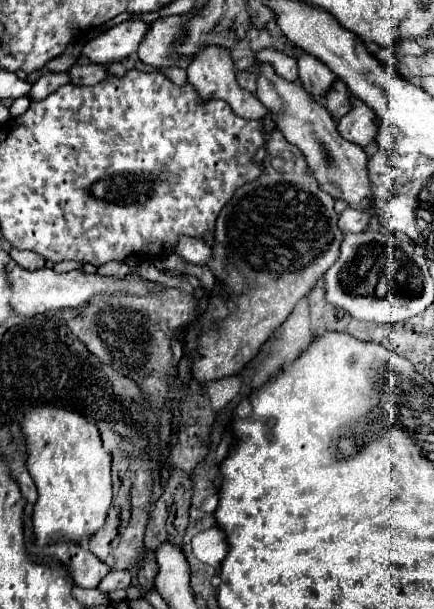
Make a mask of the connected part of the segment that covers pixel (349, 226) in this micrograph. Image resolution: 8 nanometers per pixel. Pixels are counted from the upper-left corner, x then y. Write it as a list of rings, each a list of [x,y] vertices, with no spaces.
[[[347,207],[341,215],[339,215],[339,229],[343,233],[359,233],[367,227],[369,223],[369,213],[365,211],[359,211],[359,209],[353,209],[353,207]]]

